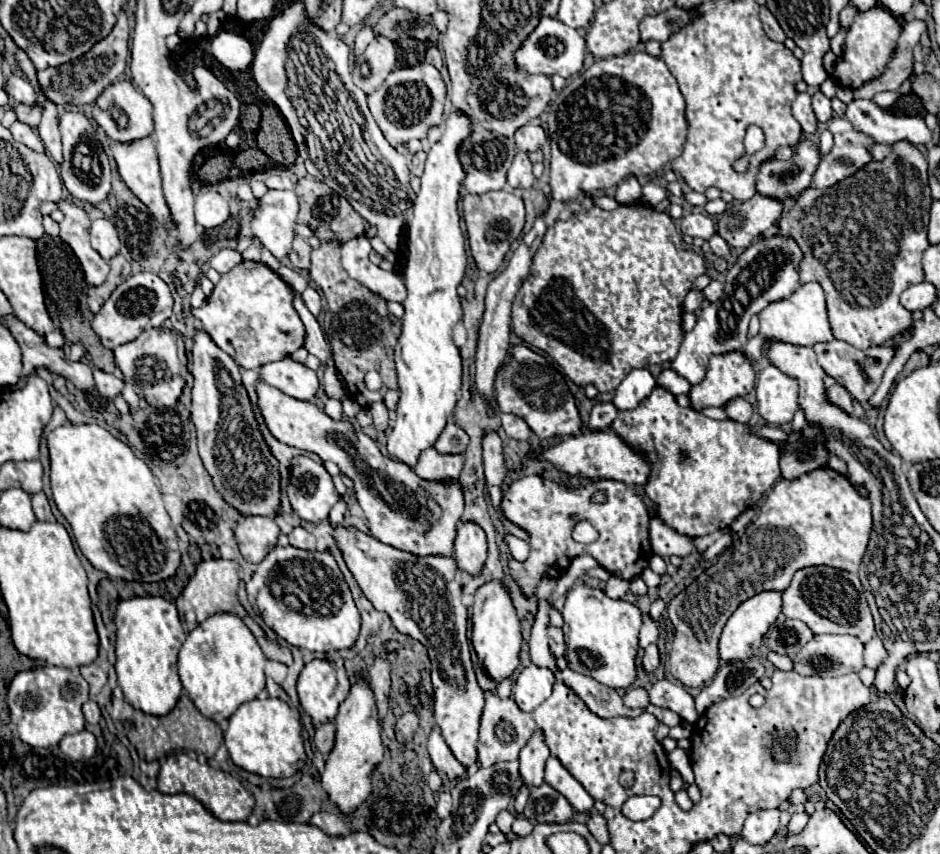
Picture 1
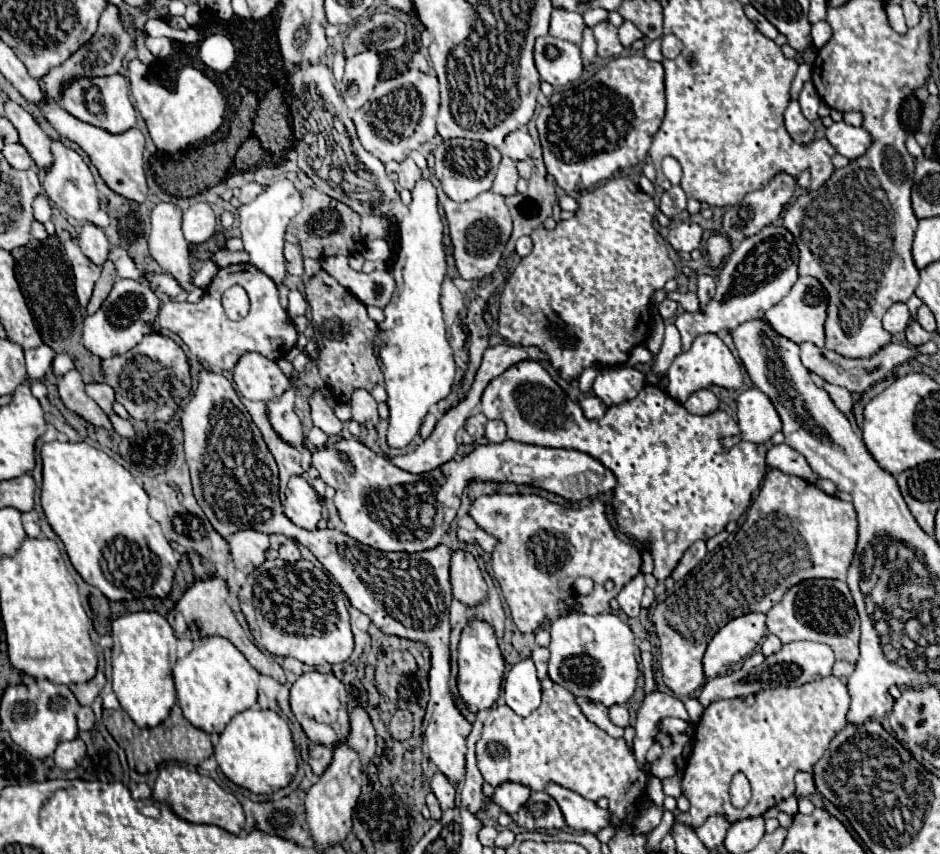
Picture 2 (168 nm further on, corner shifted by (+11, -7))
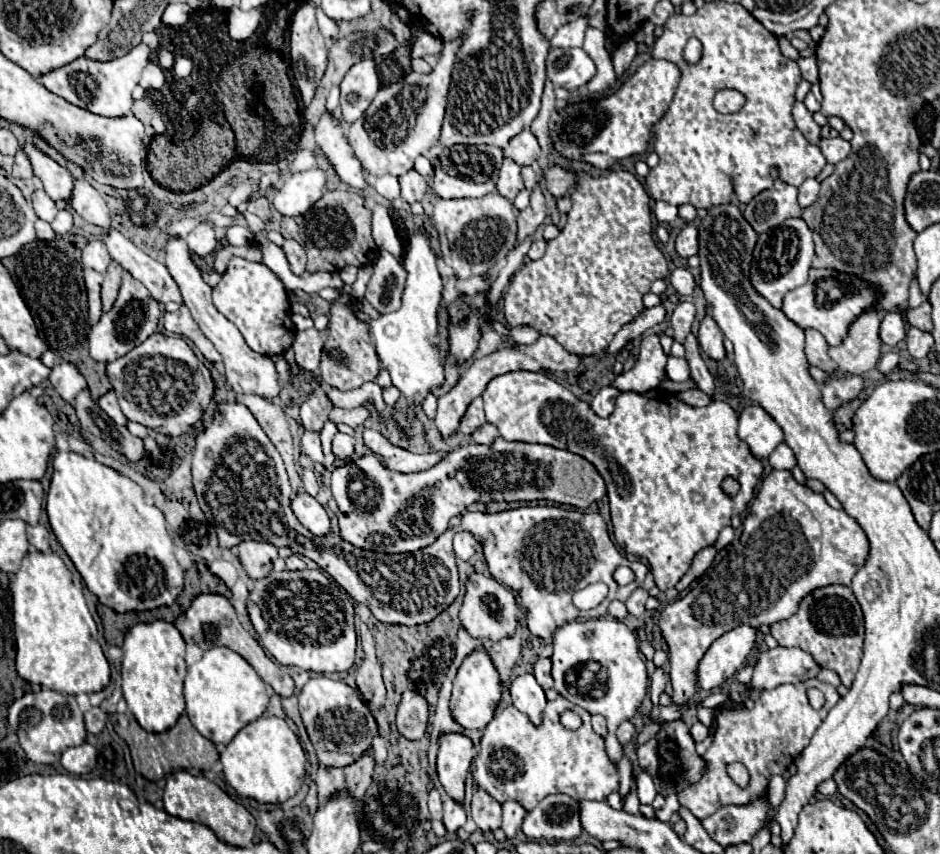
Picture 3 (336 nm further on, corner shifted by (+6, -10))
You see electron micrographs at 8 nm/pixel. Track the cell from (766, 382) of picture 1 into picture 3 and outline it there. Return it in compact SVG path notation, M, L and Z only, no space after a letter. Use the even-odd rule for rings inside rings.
M759 405L743 409L739 415L737 435L749 445L751 453L757 459L767 459L769 453L783 441L781 427L777 427L769 413Z

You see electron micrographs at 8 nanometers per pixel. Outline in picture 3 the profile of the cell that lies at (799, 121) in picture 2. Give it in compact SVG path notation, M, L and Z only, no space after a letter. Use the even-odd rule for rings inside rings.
M795 103L793 119L795 119L797 129L805 135L805 139L811 145L817 145L819 143L819 125L813 121L813 115L807 111L807 107L803 103Z

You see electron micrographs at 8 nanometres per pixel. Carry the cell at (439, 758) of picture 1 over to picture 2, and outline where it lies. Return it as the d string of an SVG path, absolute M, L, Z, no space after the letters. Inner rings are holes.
M434 772L430 778L430 788L434 792L434 796L438 798L442 808L452 808L454 806L454 784L442 774L442 772Z

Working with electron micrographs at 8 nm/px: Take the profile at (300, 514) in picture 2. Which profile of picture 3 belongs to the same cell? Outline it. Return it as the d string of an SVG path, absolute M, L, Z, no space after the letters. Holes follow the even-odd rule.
M301 493L293 499L293 513L299 519L299 523L313 535L327 535L331 529L325 507L307 493Z

